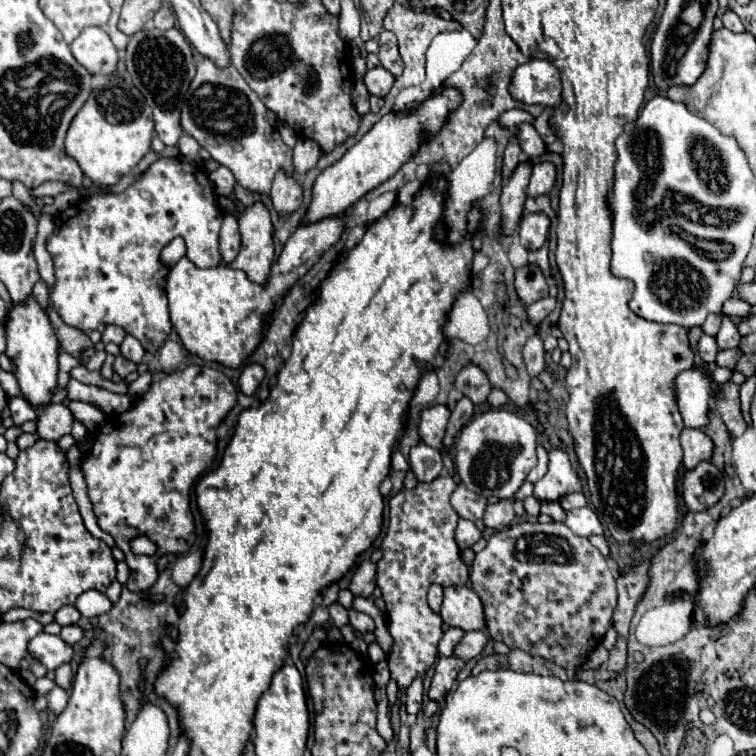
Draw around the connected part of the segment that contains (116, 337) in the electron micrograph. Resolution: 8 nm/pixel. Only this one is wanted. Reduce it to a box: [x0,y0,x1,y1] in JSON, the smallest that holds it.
[103,324,125,344]

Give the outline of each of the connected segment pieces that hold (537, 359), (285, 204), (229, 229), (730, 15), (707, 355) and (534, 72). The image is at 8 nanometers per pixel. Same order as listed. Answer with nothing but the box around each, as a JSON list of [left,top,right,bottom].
[[523,334,545,376],[271,172,303,216],[219,214,241,264],[721,10,745,32],[697,336,719,364],[509,60,561,108]]

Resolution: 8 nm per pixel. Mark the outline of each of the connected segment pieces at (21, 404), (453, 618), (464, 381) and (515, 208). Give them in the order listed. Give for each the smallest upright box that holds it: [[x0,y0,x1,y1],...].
[[9,398,37,428],[441,586,485,632],[455,364,491,404],[501,162,531,236]]

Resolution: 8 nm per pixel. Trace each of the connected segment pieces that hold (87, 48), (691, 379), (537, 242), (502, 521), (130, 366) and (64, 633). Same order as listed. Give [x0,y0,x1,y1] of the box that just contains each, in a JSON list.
[[71,26,117,74],[675,366,713,428],[519,212,549,250],[483,500,515,530],[113,356,137,378],[61,626,83,644]]

